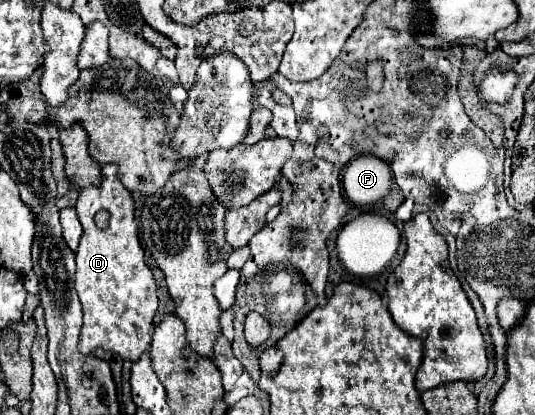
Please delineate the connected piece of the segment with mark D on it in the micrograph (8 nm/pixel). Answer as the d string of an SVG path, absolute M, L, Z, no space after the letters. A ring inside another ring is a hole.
M117 165L101 167L101 185L81 189L75 209L83 225L75 277L75 289L83 305L79 351L89 355L97 347L103 347L133 363L151 345L153 317L157 311L157 285L139 243L133 197L117 179ZM101 209L111 215L107 229L99 229L93 221L95 213Z

